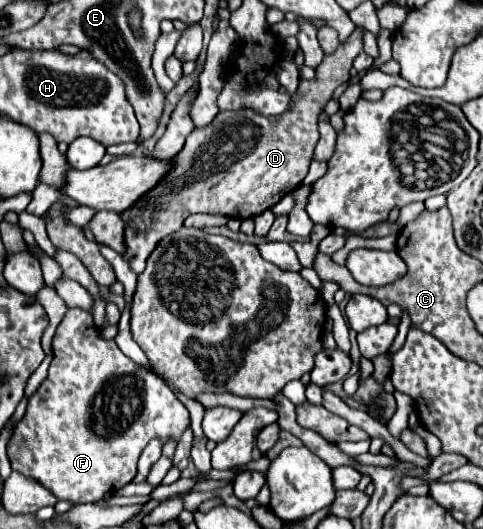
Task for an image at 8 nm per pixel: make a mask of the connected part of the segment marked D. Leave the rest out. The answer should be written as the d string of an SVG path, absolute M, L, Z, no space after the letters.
M358 26L334 54L324 58L314 82L300 80L296 94L292 94L292 106L284 114L266 118L252 110L220 112L210 126L198 128L186 138L170 176L122 214L128 246L124 260L136 274L144 272L152 248L176 232L188 214L220 214L238 220L254 218L302 184L318 142L316 120L334 90L350 80L352 60L362 52L362 36L364 28Z

